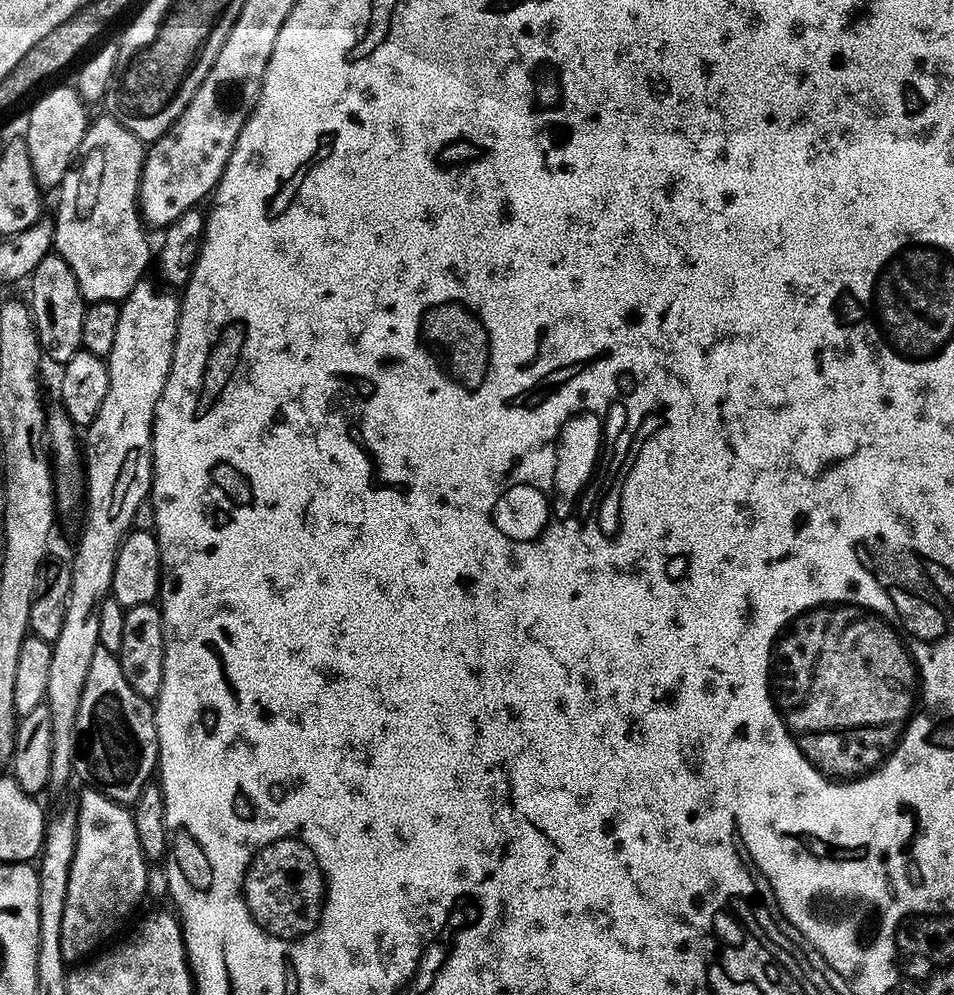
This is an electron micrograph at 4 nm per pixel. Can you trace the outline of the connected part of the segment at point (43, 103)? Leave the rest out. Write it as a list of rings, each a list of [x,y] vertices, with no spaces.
[[[75,87],[56,88],[48,92],[32,108],[28,116],[28,134],[30,162],[37,183],[41,189],[59,189],[64,175],[71,172],[72,165],[80,155],[80,147],[90,127],[88,120],[89,105],[84,102]]]

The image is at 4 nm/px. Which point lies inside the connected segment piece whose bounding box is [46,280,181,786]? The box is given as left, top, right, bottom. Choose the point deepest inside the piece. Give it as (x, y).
(118, 451)

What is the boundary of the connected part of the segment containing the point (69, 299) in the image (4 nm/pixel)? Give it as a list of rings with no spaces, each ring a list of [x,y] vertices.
[[[53,254],[45,258],[42,266],[38,266],[36,273],[30,277],[31,284],[30,311],[36,322],[43,355],[47,359],[49,356],[57,366],[68,364],[84,347],[82,318],[86,301],[78,286],[78,278],[74,278],[74,270],[70,270],[68,263],[59,254]]]

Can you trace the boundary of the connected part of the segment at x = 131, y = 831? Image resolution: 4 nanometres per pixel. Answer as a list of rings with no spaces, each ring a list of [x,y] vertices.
[[[84,790],[84,793],[78,796],[78,805],[78,844],[70,870],[66,912],[62,918],[62,954],[65,961],[72,966],[79,965],[93,954],[99,953],[107,940],[117,939],[115,936],[119,934],[120,927],[131,918],[132,911],[143,902],[144,895],[148,892],[150,868],[149,861],[145,860],[142,846],[138,842],[138,826],[134,826],[134,818],[125,805],[115,804],[110,798],[95,790]]]

